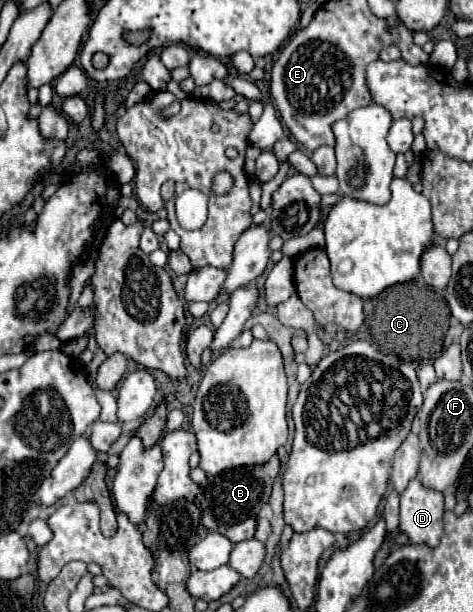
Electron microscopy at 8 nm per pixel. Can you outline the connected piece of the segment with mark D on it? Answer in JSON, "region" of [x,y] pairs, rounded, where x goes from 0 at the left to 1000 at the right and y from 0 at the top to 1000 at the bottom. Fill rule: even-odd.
{"region":[[[877,778],[856,797],[856,804],[848,807],[848,859],[844,863],[852,866],[852,873],[865,876],[873,889],[899,886],[907,892],[924,892],[937,873],[937,807],[894,794],[886,778]]]}

